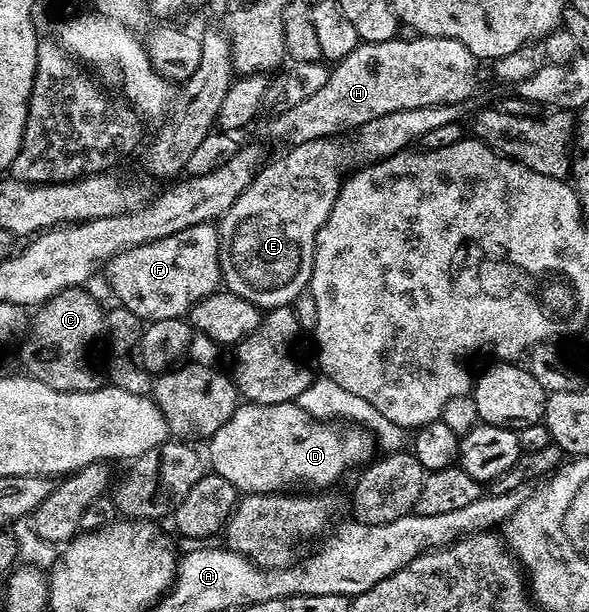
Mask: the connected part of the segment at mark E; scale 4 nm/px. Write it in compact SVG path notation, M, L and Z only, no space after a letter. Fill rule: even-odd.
M466 97L465 100L458 101L453 104L439 104L433 107L409 108L408 110L389 112L388 115L377 116L376 119L371 119L369 123L365 123L357 130L349 131L345 134L339 134L336 137L322 137L321 139L313 139L307 141L296 142L283 157L267 164L264 164L259 172L257 172L254 180L251 181L249 187L245 189L234 201L233 207L229 209L220 218L217 228L219 231L219 266L222 268L222 282L226 290L243 299L247 299L249 303L253 303L261 311L270 311L279 306L291 305L294 300L310 286L313 259L315 258L316 237L320 233L321 227L325 223L325 219L329 217L330 211L333 209L333 204L336 203L337 195L340 193L340 187L343 182L343 176L346 173L354 172L357 168L362 168L365 165L374 164L377 161L383 161L385 158L408 150L411 143L420 142L422 137L434 130L434 128L460 124L473 114L477 113L473 105L471 105L471 97Z

